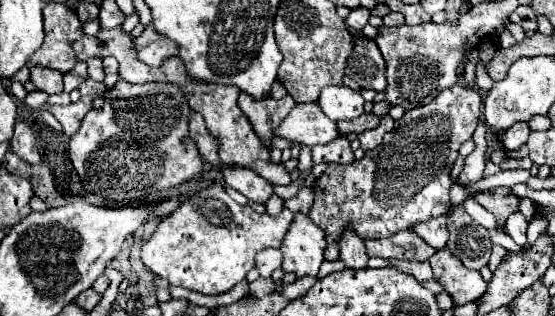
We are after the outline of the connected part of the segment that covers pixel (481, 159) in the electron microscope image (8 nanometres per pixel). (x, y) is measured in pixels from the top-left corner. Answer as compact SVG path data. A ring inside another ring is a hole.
M479 124L475 134L475 150L465 158L465 168L459 174L459 182L457 184L473 184L477 180L483 178L483 168L485 168L485 152L487 152L487 142L485 142L485 124Z

